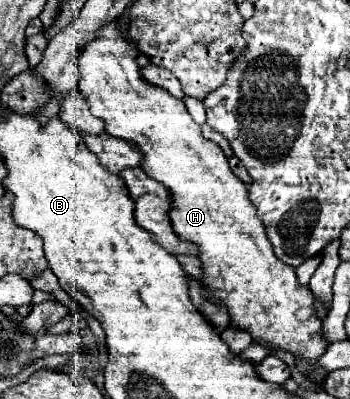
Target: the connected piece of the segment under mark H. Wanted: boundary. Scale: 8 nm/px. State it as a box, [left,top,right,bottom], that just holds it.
[78,20,328,382]

